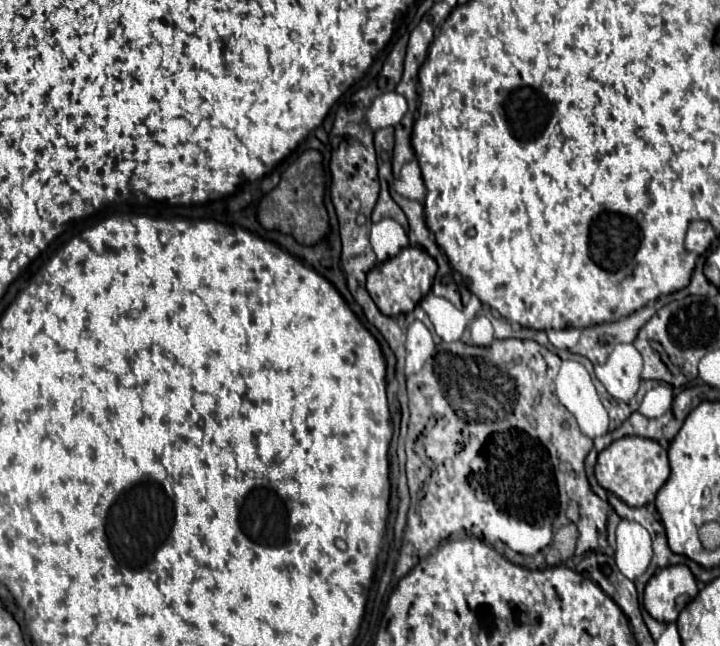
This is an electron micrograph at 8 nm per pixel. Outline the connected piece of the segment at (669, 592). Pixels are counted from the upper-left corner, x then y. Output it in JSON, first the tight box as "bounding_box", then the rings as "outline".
{"bounding_box":[643,565,697,623],"outline":[[[671,565],[659,569],[645,585],[643,605],[649,615],[661,623],[677,619],[677,597],[687,593],[691,599],[697,597],[697,581],[687,565]]]}

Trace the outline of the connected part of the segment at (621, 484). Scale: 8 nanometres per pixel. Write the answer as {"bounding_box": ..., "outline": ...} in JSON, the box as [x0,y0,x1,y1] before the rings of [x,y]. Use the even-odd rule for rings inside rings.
{"bounding_box":[595,435,669,507],"outline":[[[635,435],[621,437],[613,441],[605,451],[601,451],[601,455],[597,457],[595,475],[603,489],[613,491],[621,501],[625,501],[631,507],[643,507],[655,501],[657,491],[669,479],[667,451],[653,439]]]}

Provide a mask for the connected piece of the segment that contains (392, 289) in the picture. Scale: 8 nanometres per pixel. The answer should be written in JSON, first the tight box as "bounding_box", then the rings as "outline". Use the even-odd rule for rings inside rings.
{"bounding_box":[367,247,437,317],"outline":[[[405,247],[397,257],[387,259],[379,263],[369,275],[367,275],[367,291],[377,303],[379,311],[395,317],[401,313],[411,313],[415,305],[431,291],[433,277],[437,273],[437,263],[435,259],[419,247]]]}

